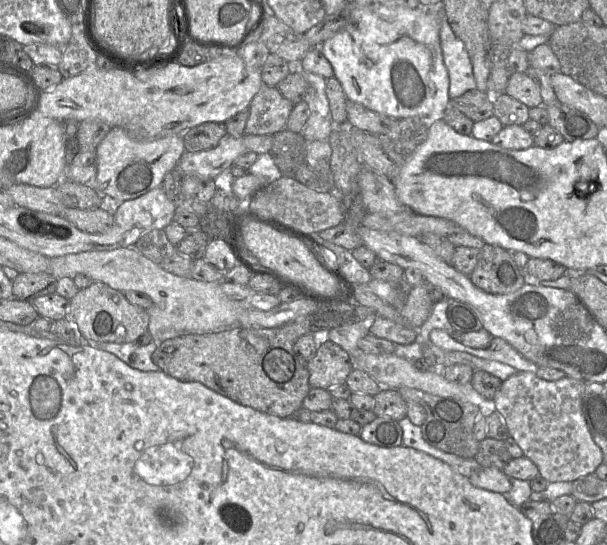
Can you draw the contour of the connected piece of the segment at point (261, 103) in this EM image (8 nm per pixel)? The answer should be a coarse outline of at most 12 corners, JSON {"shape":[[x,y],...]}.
{"shape":[[262,84],[249,105],[245,134],[284,129],[293,104]]}

